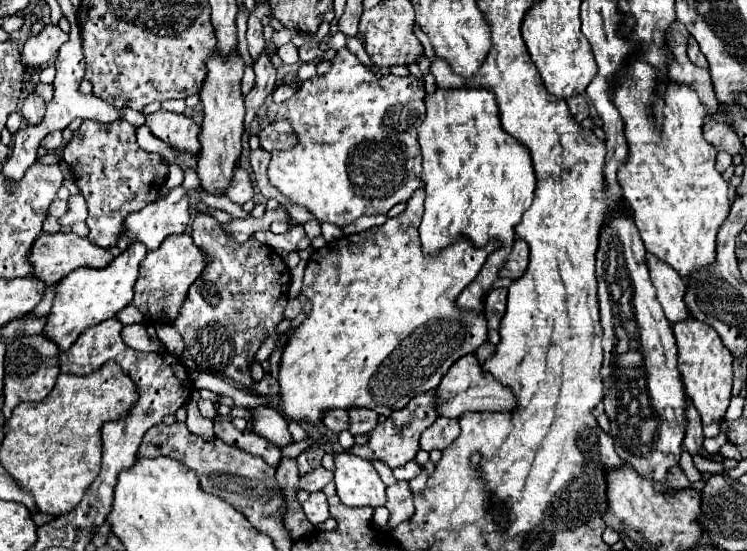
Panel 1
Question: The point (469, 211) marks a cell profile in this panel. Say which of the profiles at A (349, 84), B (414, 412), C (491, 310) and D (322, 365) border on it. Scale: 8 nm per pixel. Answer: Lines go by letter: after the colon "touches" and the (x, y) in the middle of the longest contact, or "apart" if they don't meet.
A: touches (420, 125)
B: apart
C: touches (484, 301)
D: touches (449, 246)

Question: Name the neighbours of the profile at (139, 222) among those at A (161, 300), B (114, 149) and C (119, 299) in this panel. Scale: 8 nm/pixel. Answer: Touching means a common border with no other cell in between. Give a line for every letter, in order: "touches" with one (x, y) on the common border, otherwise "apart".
A: touches (164, 239)
B: touches (131, 212)
C: touches (136, 240)

